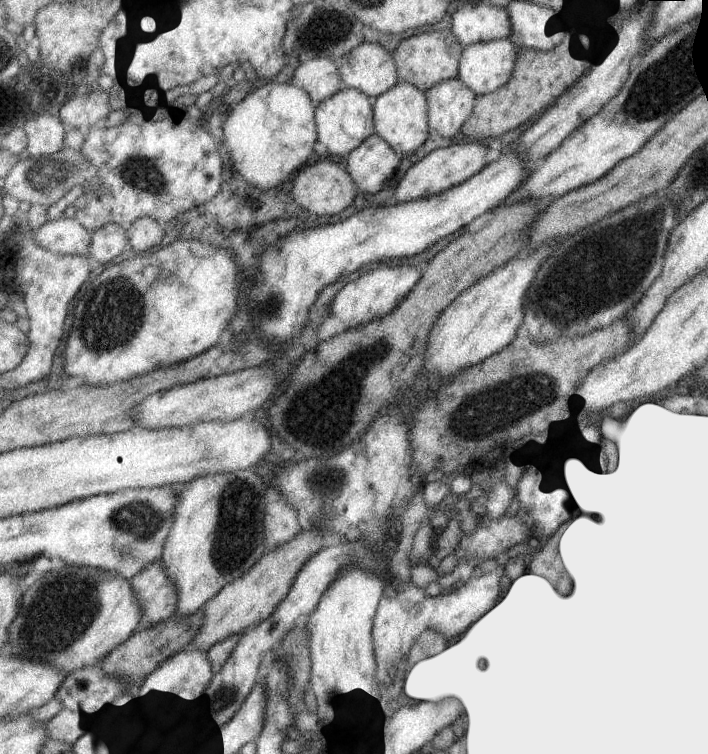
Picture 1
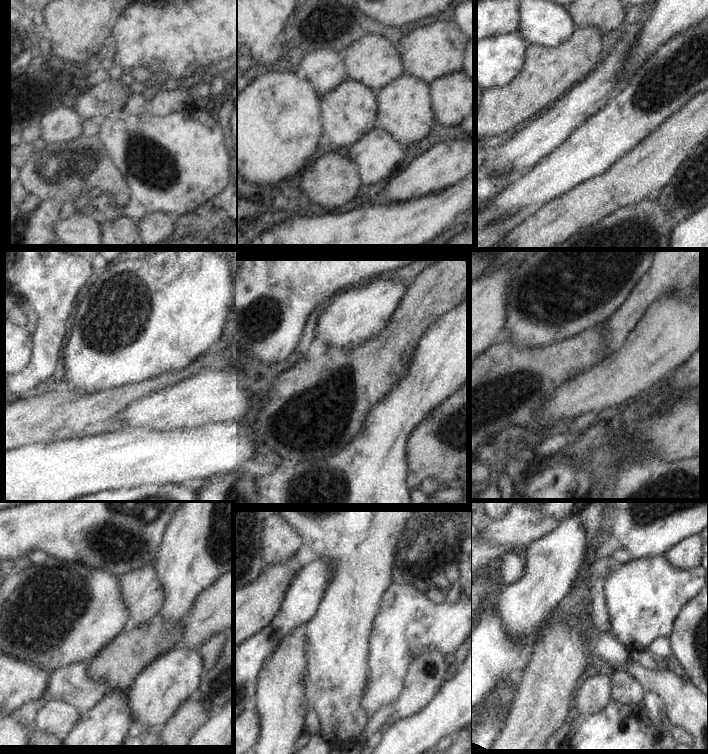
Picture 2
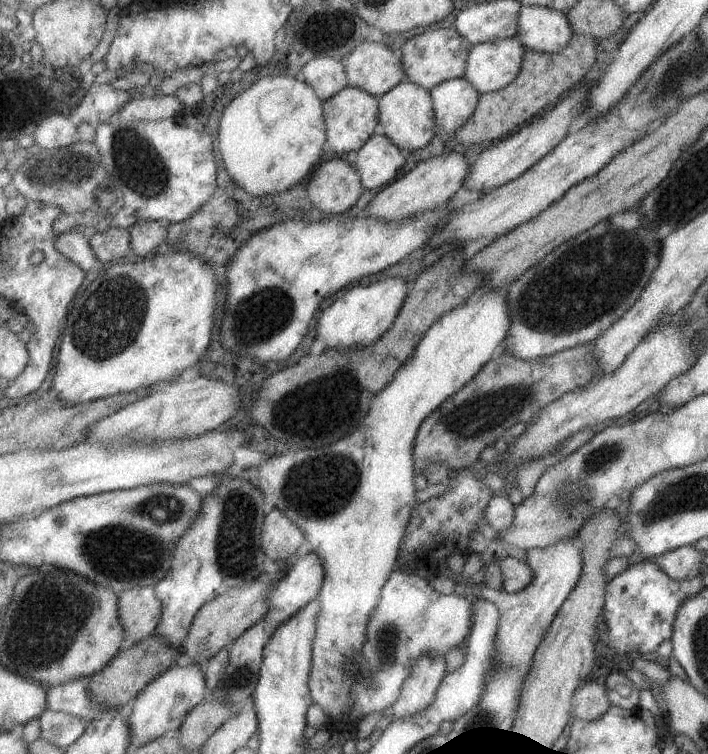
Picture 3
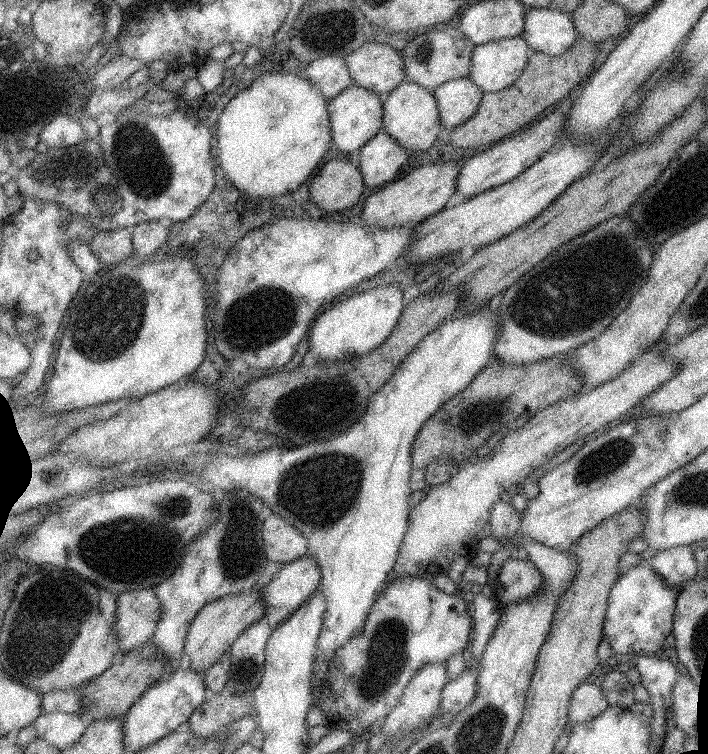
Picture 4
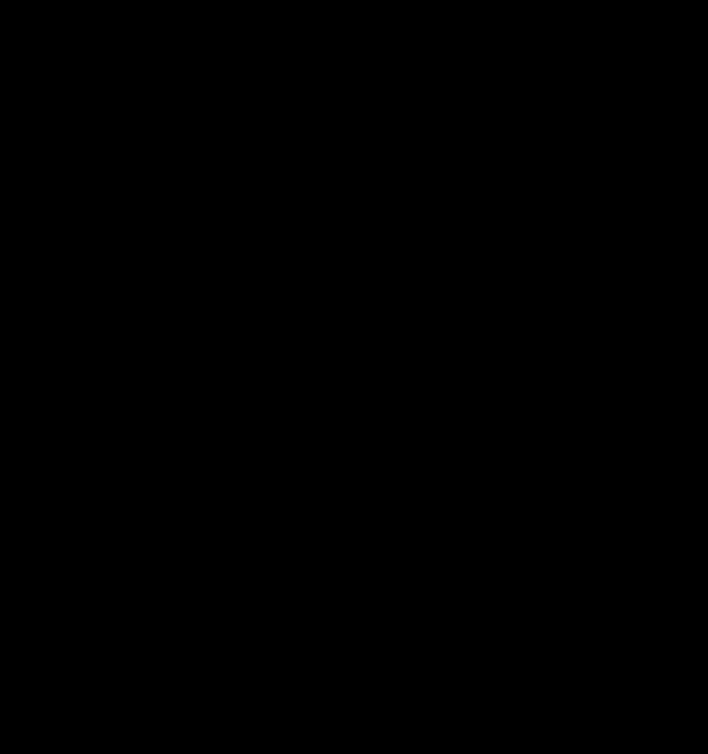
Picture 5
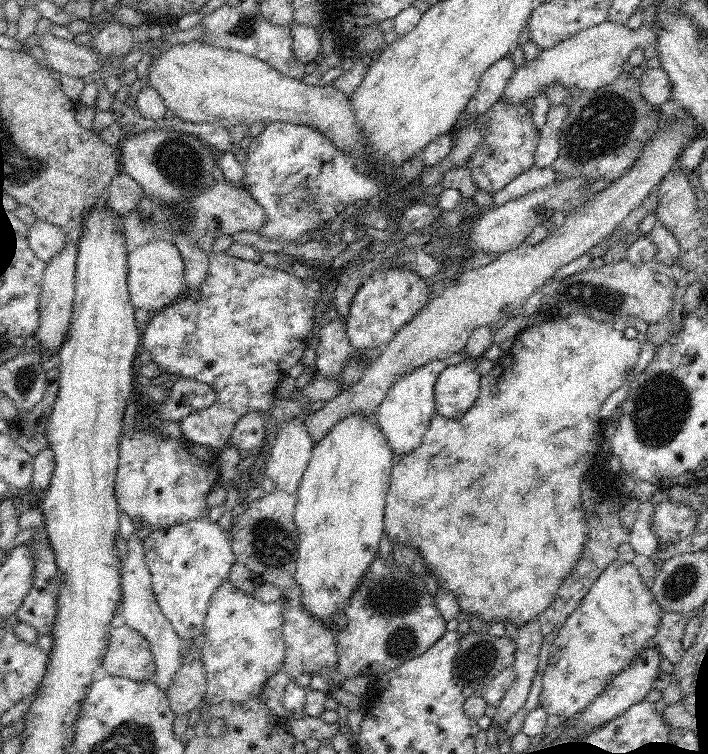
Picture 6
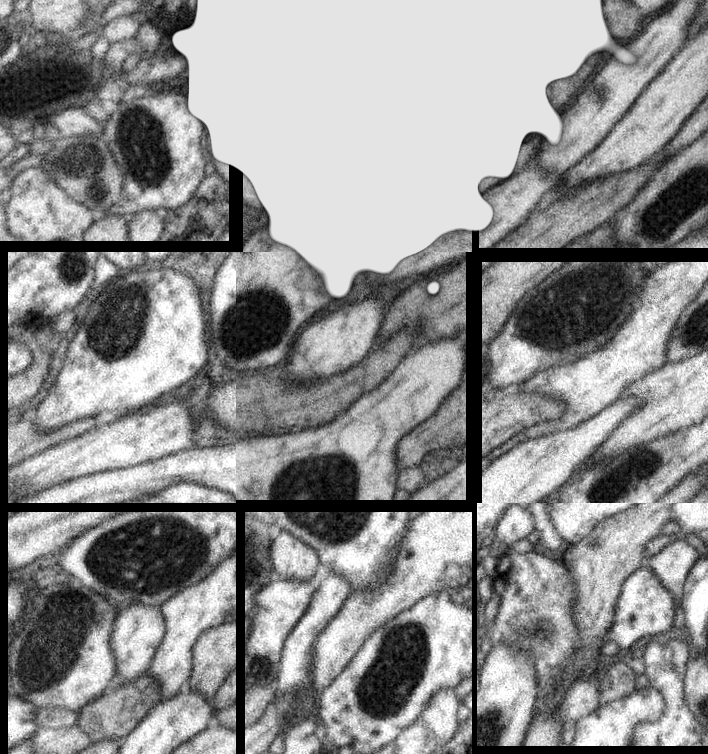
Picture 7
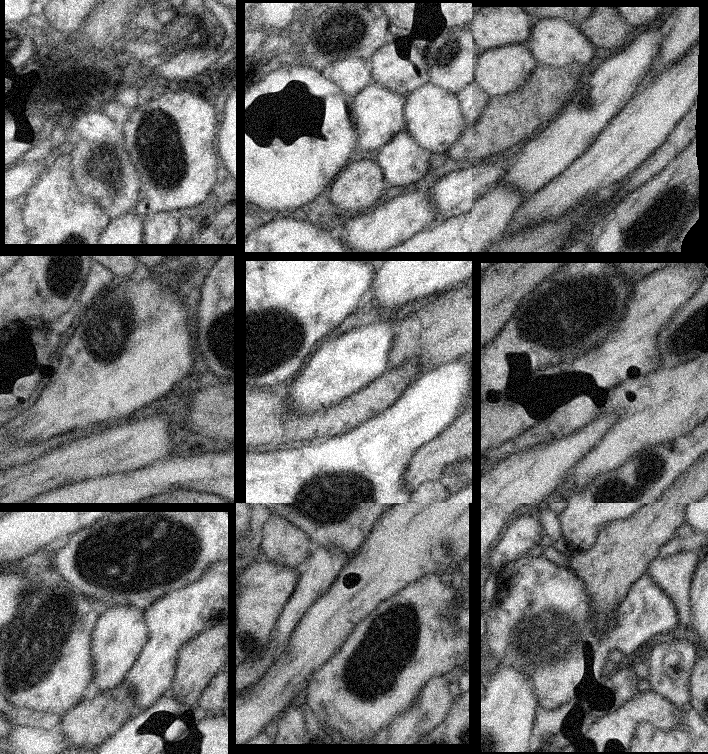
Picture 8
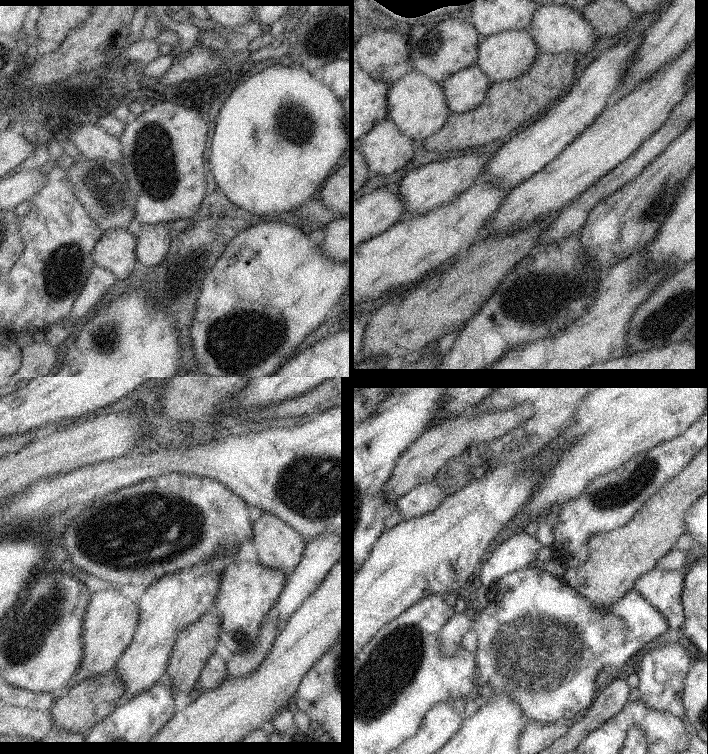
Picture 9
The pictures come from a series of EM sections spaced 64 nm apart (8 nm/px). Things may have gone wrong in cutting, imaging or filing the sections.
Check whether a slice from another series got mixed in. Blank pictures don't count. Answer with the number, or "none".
6

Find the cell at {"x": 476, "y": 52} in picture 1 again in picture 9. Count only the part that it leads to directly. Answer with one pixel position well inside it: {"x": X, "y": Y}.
{"x": 506, "y": 56}

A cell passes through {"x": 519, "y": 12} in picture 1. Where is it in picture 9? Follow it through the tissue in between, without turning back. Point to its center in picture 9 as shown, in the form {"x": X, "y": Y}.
{"x": 556, "y": 29}

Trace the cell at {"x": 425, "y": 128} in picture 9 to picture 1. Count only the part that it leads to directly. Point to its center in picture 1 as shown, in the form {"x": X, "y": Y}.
{"x": 402, "y": 118}

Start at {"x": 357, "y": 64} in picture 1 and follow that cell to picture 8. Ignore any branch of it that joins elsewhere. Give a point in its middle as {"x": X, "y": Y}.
{"x": 400, "y": 67}

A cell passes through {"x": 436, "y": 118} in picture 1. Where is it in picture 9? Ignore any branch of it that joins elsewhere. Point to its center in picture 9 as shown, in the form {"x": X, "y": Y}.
{"x": 465, "y": 92}

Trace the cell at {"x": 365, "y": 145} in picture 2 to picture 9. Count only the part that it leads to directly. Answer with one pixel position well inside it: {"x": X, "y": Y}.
{"x": 388, "y": 150}

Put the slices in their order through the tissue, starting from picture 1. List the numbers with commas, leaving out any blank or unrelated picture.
1, 2, 3, 4, 7, 8, 9

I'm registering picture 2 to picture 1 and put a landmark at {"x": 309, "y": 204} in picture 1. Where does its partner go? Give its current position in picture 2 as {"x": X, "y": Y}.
{"x": 311, "y": 196}

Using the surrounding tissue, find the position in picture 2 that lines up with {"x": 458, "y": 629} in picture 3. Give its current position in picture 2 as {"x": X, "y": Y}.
{"x": 457, "y": 638}

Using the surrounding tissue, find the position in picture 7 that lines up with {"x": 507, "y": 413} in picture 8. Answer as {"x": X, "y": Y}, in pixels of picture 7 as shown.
{"x": 508, "y": 412}

